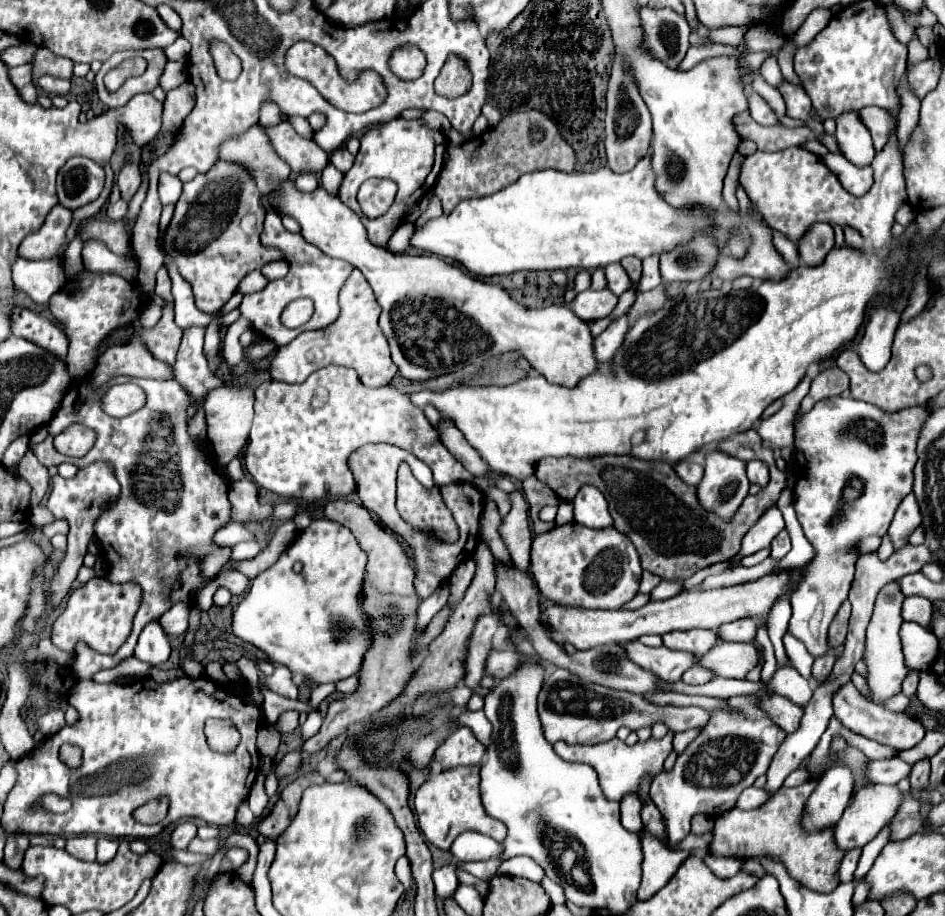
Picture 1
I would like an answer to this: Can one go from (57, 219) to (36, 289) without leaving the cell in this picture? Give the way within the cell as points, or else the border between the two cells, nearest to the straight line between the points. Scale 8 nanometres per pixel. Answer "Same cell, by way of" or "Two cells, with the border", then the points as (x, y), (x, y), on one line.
Two cells, with the border (19, 257), (31, 261), (43, 260), (54, 257), (55, 255), (57, 255), (57, 253), (62, 252)

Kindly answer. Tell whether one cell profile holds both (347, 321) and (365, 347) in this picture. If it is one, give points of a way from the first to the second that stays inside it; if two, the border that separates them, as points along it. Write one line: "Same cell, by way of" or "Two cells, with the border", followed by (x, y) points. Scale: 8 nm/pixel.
Same cell, by way of (356, 345)

